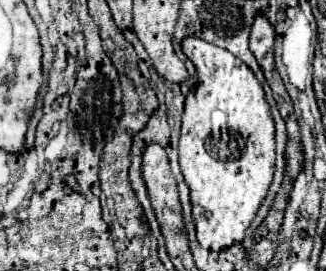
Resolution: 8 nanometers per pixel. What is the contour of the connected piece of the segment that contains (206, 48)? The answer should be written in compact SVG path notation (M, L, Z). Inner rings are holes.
M186 37L182 51L196 65L198 85L186 99L180 137L180 167L190 187L192 215L196 221L196 235L204 249L220 251L234 243L242 243L244 235L256 217L268 187L274 177L276 163L276 133L270 105L266 101L262 83L252 69L226 49L206 43L198 37Z

